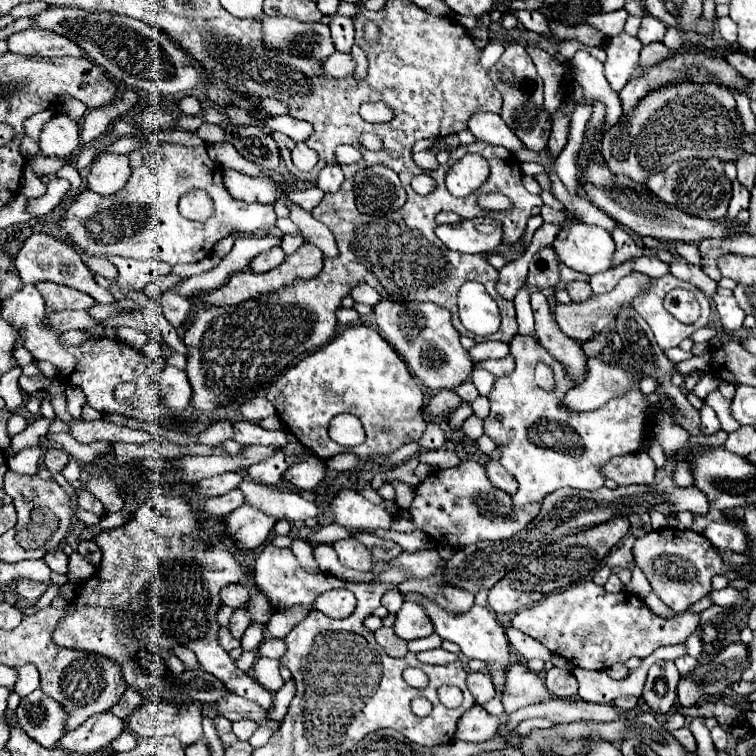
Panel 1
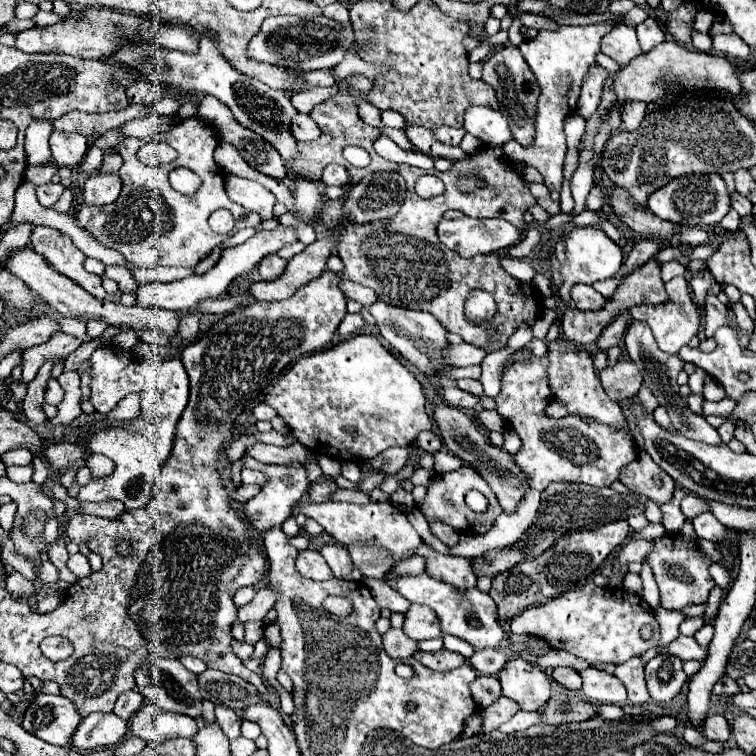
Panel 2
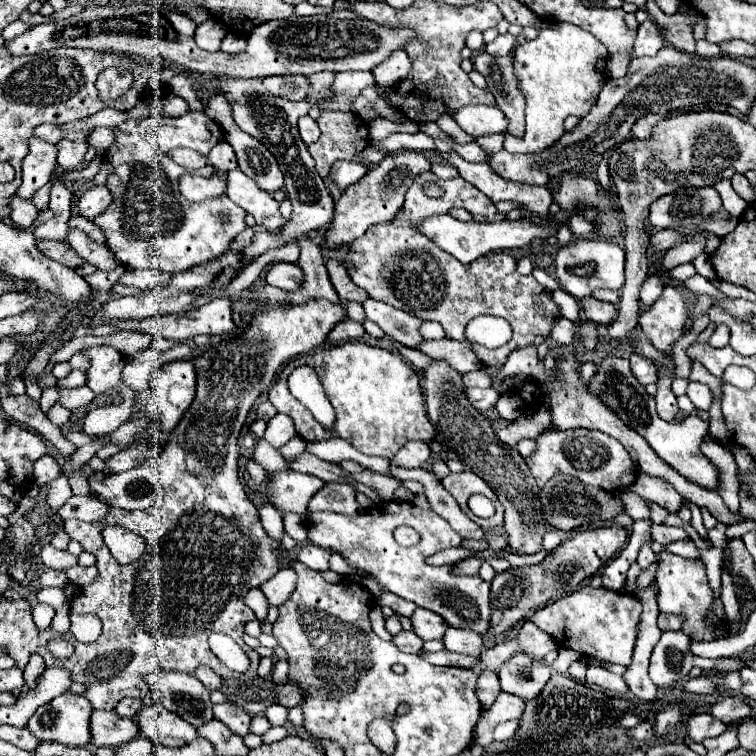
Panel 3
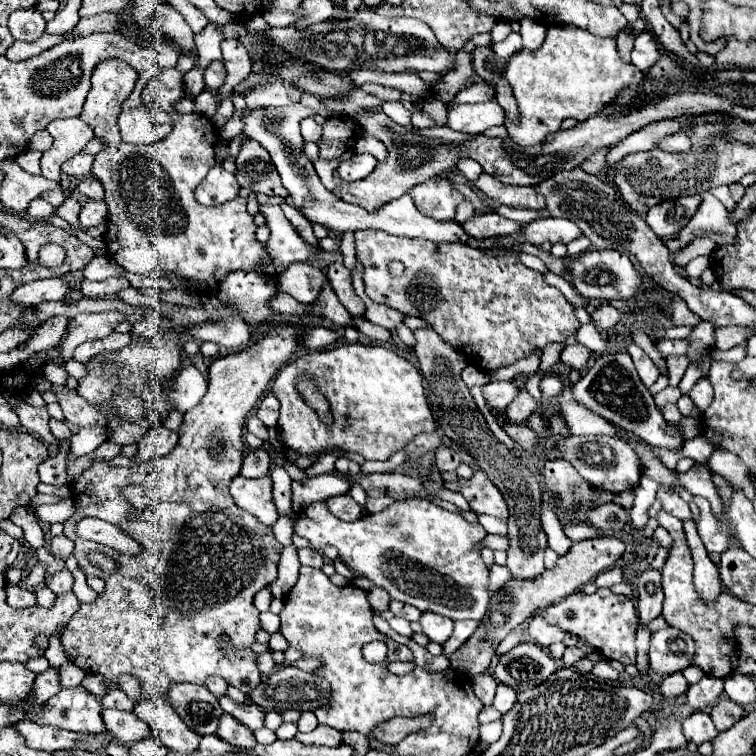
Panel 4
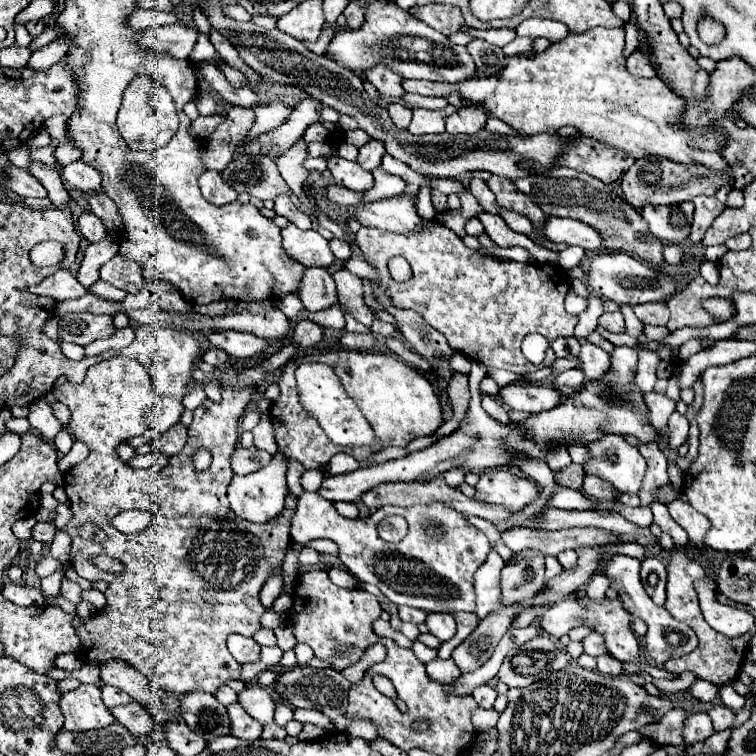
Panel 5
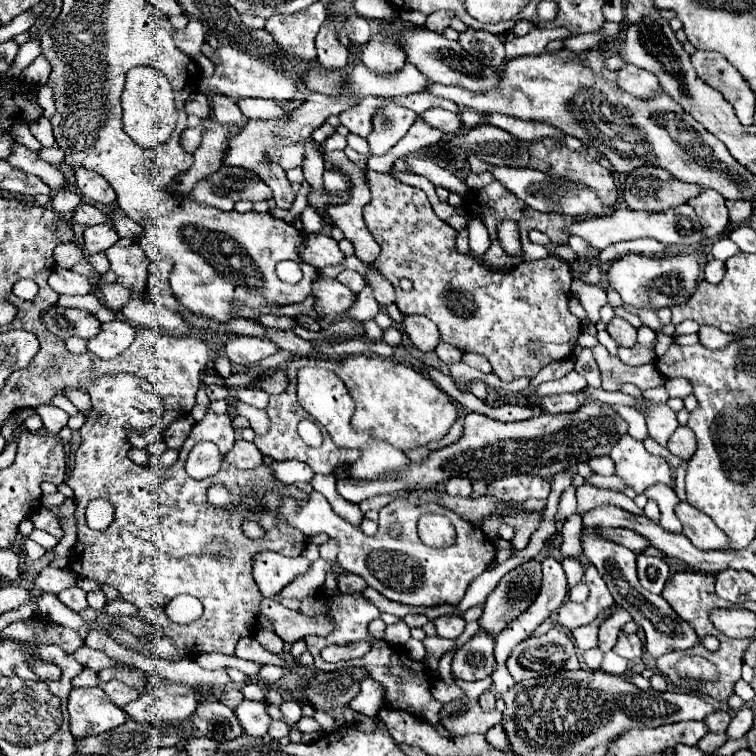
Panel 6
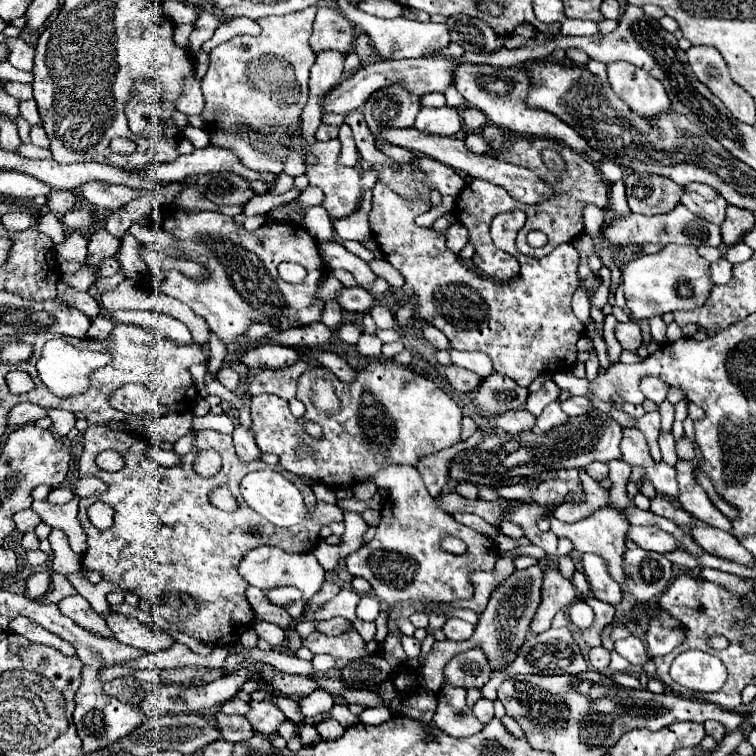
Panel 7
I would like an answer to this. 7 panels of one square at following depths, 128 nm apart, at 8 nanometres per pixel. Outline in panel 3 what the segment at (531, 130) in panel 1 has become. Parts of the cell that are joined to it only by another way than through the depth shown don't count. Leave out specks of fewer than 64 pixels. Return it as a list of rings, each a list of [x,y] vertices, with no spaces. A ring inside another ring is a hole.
[[[480,50],[474,56],[474,68],[486,78],[488,90],[496,98],[496,106],[508,116],[508,132],[512,136],[524,136],[524,94],[514,76],[514,58],[490,56]]]

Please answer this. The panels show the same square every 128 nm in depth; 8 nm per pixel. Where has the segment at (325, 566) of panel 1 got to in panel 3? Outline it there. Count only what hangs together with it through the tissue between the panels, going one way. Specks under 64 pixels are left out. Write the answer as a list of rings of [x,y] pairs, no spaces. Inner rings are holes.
[[[448,548],[448,550],[440,550],[432,556],[428,556],[428,564],[432,566],[442,566],[442,564],[456,564],[464,558],[468,558],[468,554],[472,554],[472,550],[464,550],[464,548]]]

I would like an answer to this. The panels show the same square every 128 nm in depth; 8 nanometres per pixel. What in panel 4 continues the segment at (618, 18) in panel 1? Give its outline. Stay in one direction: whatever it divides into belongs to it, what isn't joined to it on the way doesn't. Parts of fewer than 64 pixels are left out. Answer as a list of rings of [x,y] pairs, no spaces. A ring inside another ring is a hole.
[[[570,24],[548,26],[546,40],[538,50],[516,52],[504,69],[504,77],[516,96],[520,122],[512,124],[506,118],[510,138],[520,146],[536,146],[548,134],[558,132],[562,120],[576,118],[578,122],[594,116],[608,106],[622,88],[640,82],[644,76],[632,64],[624,64],[616,52],[614,38],[596,38]]]

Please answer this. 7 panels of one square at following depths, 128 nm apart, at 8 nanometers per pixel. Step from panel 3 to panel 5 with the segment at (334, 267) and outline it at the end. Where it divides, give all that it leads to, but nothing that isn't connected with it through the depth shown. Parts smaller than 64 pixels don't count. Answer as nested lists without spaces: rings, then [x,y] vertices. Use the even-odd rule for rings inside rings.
[[[340,268],[338,272],[334,272],[332,278],[336,282],[338,300],[346,308],[346,312],[352,314],[354,320],[358,320],[358,322],[362,322],[364,326],[370,328],[370,324],[374,320],[374,314],[364,304],[364,298],[362,298],[362,280],[358,276],[350,274],[346,268]]]

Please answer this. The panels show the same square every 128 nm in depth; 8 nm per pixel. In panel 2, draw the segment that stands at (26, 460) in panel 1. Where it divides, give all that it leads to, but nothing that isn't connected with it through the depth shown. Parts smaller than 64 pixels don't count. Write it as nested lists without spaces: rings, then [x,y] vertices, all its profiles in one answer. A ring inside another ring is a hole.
[[[28,464],[28,466],[8,466],[8,468],[6,468],[6,476],[8,476],[10,480],[18,482],[18,484],[30,482],[30,480],[32,480],[32,474],[34,474],[32,464]]]

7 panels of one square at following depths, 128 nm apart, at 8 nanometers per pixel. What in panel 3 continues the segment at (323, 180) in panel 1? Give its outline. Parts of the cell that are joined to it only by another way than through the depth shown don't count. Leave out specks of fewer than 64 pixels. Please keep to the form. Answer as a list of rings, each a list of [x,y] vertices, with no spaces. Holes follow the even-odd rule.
[[[336,162],[328,174],[328,178],[340,188],[346,190],[350,184],[356,184],[364,174],[368,172],[368,168],[360,162]]]

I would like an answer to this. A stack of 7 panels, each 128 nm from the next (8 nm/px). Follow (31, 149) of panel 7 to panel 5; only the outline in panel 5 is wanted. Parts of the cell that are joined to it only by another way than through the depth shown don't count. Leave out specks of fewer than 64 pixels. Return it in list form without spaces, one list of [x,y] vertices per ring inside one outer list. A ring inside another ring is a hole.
[[[72,144],[56,148],[56,160],[60,166],[66,166],[66,164],[78,160],[80,156],[82,156],[82,148],[72,148]]]

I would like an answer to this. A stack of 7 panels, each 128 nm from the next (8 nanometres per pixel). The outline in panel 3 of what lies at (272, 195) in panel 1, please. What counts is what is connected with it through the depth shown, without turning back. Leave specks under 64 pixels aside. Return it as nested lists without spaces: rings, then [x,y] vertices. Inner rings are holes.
[[[242,170],[228,172],[226,194],[234,204],[252,214],[256,224],[262,224],[272,232],[284,226],[284,218],[278,212],[278,202],[274,200],[274,196],[254,184]]]

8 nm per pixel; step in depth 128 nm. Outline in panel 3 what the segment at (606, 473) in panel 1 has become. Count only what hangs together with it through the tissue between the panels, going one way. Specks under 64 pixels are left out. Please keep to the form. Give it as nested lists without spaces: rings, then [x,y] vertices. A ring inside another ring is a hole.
[[[638,472],[636,482],[630,486],[632,492],[636,492],[638,496],[642,496],[648,502],[660,504],[662,508],[666,508],[668,512],[678,512],[680,504],[682,504],[682,496],[672,488],[672,484],[668,484],[666,480],[648,476],[644,472]]]

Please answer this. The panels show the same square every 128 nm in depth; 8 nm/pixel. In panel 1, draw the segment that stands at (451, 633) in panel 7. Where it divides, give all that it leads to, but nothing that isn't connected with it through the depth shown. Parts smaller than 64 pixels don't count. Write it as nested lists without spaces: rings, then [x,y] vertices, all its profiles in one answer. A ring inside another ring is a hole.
[[[404,600],[402,608],[396,612],[396,622],[394,622],[394,632],[402,640],[410,642],[416,638],[430,636],[434,632],[432,622],[428,620],[428,614],[424,608],[412,600]]]

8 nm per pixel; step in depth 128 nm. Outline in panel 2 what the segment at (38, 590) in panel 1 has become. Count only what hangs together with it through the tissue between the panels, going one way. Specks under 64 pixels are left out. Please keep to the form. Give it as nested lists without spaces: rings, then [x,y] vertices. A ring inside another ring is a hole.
[[[12,572],[12,574],[6,578],[6,588],[8,588],[10,592],[22,596],[22,598],[28,598],[28,596],[34,594],[34,584],[32,584],[26,576],[22,576],[20,572]]]

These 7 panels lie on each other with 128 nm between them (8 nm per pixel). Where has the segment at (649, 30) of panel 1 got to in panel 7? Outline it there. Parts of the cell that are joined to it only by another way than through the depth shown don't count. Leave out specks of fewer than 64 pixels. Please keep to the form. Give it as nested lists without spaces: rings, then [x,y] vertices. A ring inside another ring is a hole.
[[[608,64],[608,80],[614,92],[640,116],[656,116],[670,108],[664,86],[654,76],[634,64]]]

